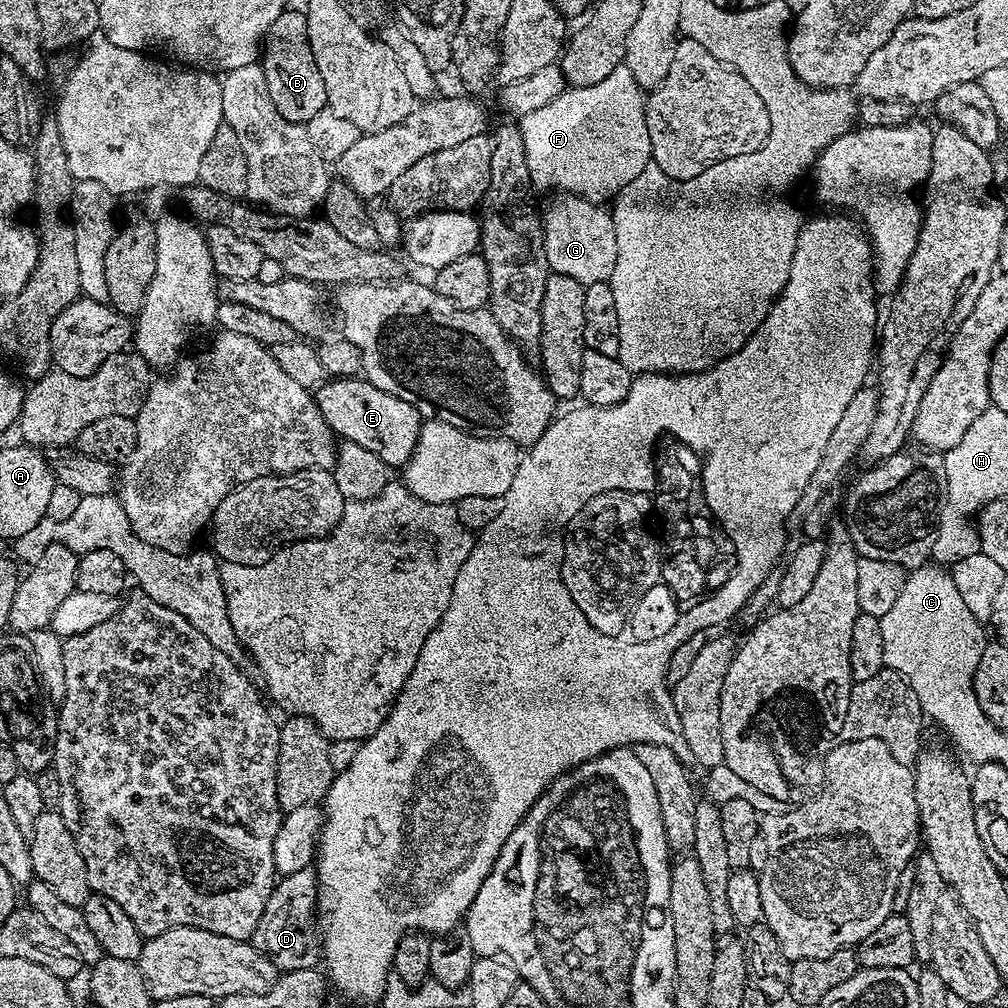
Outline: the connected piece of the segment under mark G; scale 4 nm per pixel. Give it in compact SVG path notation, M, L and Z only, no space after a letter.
M560 194L555 198L557 200L542 212L546 262L549 269L555 274L566 274L566 278L574 278L585 286L594 282L611 281L614 262L618 262L618 234L614 234L611 211L599 204L591 204L579 194Z

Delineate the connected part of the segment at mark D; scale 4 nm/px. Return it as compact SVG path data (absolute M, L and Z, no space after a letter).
M306 867L277 879L270 898L266 898L266 910L262 910L262 918L258 918L258 926L254 926L250 942L270 960L277 973L316 968L316 959L321 959L322 948L318 943L318 932L313 920L318 908L317 891L316 873L311 867Z

